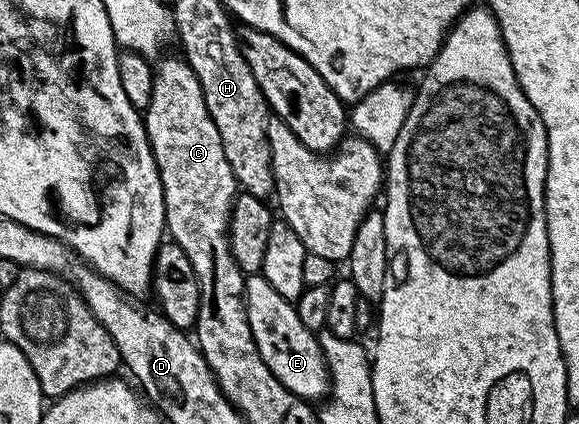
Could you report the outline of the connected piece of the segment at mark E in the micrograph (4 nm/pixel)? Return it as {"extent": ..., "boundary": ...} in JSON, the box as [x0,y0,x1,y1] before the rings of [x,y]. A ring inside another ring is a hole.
{"extent":[243,273,329,401],"boundary":[[[262,273],[246,276],[243,284],[243,304],[247,307],[249,329],[253,333],[253,341],[273,377],[285,385],[297,397],[308,401],[322,400],[329,391],[327,362],[323,349],[319,345],[316,332],[305,329],[301,325],[301,317],[297,317],[295,303],[281,297],[269,281],[265,281]]]}

